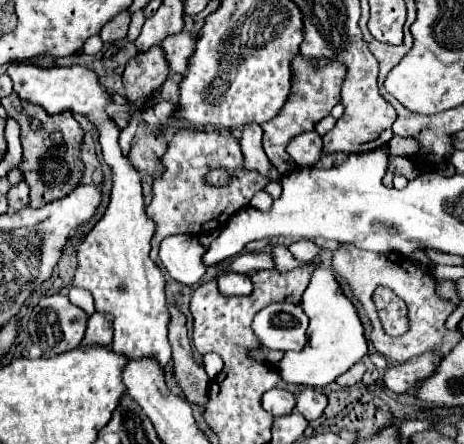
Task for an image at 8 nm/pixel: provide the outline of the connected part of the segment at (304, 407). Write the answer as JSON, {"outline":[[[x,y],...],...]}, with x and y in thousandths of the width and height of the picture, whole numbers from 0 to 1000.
{"outline":[[[655,876],[638,899],[638,926],[651,930],[664,948],[681,948],[703,921],[703,912],[707,912],[703,890],[677,876]]]}

